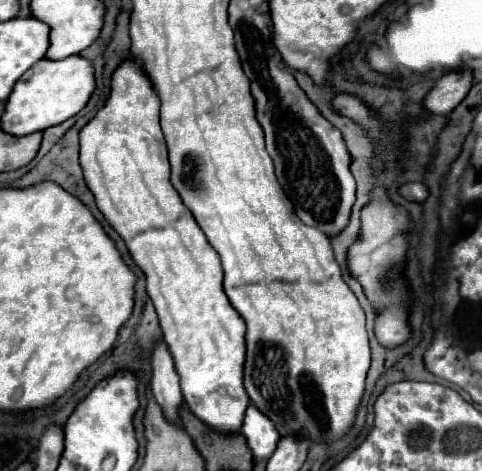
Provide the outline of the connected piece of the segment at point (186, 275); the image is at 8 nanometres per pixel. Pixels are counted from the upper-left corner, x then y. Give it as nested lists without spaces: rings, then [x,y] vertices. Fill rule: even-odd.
[[[134,59],[122,63],[112,75],[112,91],[106,105],[80,131],[80,165],[84,169],[86,185],[96,197],[100,213],[124,239],[134,263],[146,275],[146,289],[156,307],[164,343],[170,347],[170,355],[174,355],[186,405],[194,411],[194,415],[198,415],[198,419],[210,423],[214,431],[240,431],[246,407],[250,405],[250,397],[242,387],[246,323],[242,323],[242,317],[230,307],[230,301],[222,291],[224,273],[218,253],[208,245],[208,239],[190,215],[190,209],[182,203],[170,183],[170,165],[164,135],[160,131],[158,109],[158,95],[140,65],[134,63]]]

